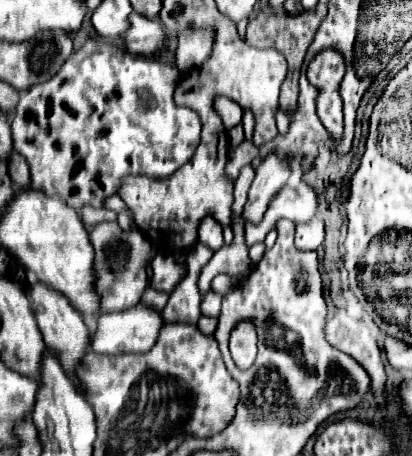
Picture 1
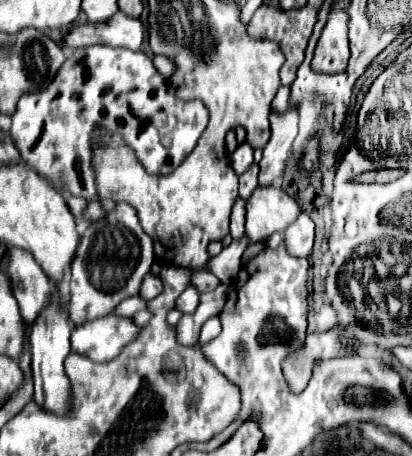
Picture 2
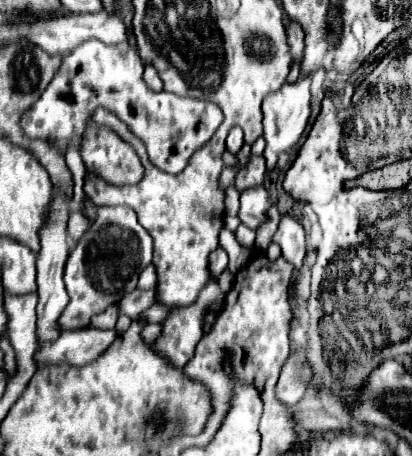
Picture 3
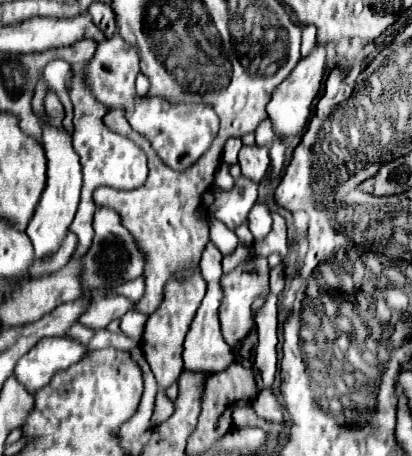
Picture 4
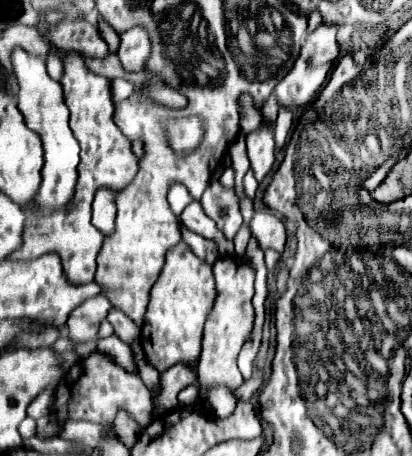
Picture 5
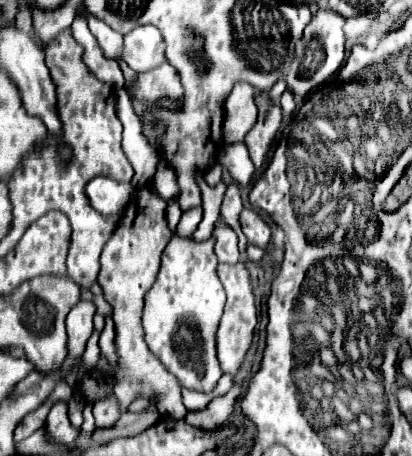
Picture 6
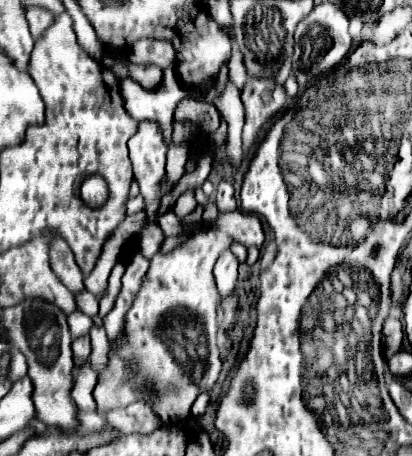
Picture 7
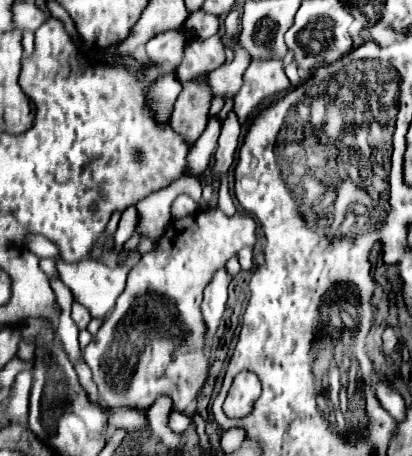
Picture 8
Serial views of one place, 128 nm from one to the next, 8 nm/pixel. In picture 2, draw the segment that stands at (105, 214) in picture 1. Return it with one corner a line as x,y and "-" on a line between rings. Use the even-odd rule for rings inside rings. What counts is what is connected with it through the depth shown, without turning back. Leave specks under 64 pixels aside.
68,194
66,196
66,204
68,204
68,208
70,208
70,212
74,214
74,218
76,218
76,222
80,224
80,216
82,216
82,210
86,208
86,200
84,198
78,198
78,196
72,196
72,194

